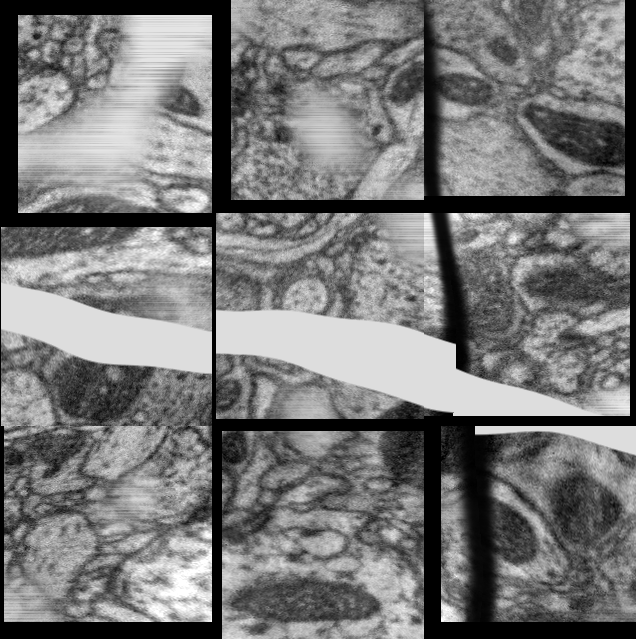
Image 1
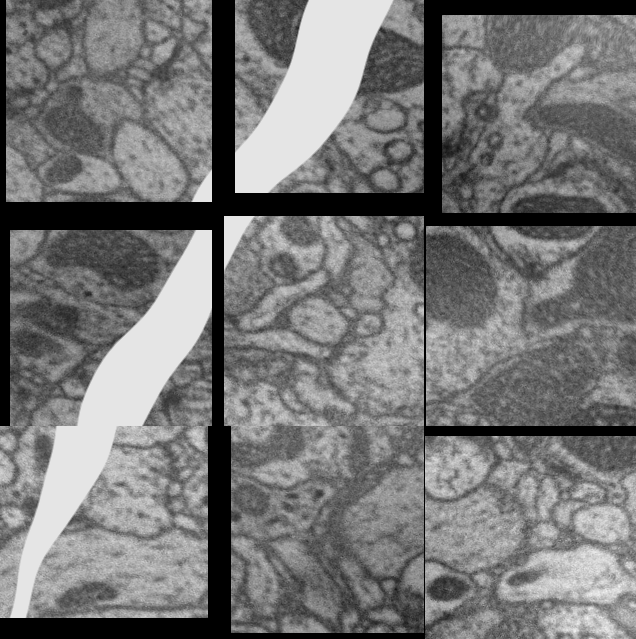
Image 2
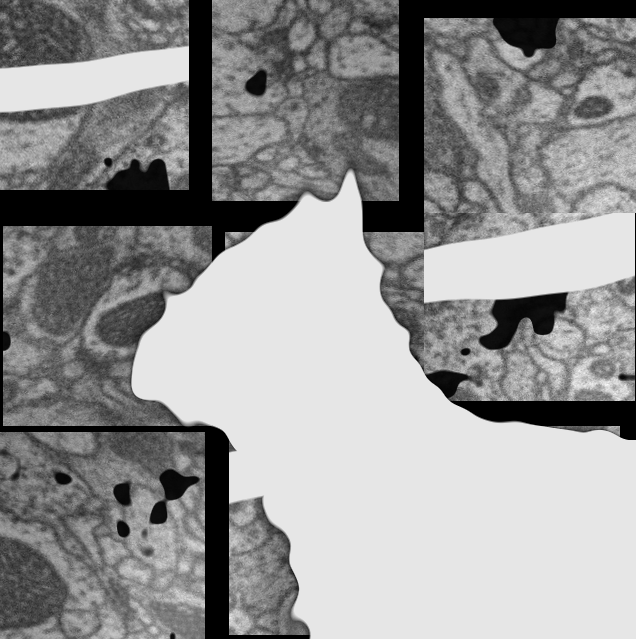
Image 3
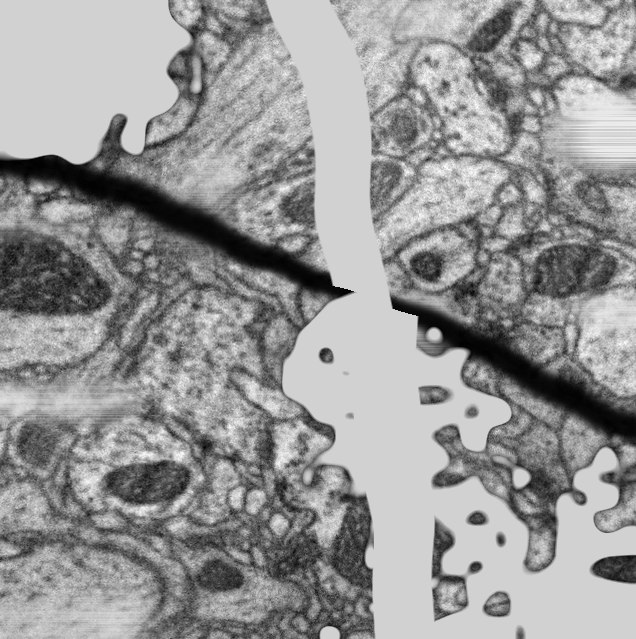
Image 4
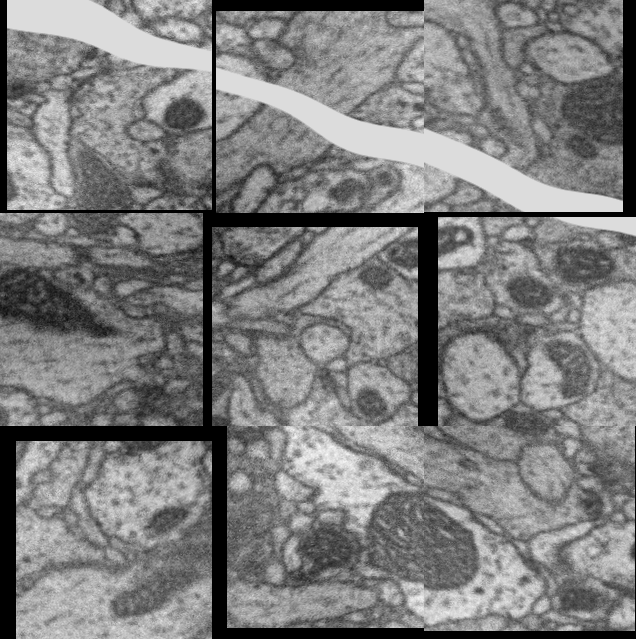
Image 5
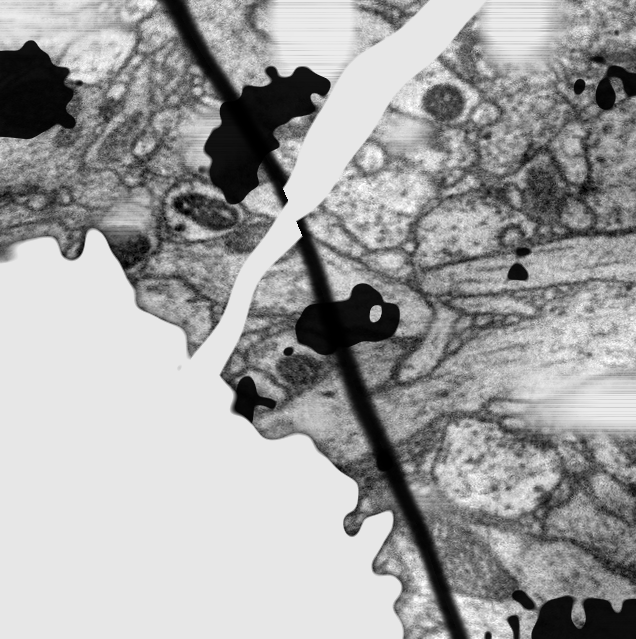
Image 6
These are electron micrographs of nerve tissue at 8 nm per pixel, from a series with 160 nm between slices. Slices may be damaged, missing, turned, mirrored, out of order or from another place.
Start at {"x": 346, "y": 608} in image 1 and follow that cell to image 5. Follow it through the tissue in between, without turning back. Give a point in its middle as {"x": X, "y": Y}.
{"x": 438, "y": 561}

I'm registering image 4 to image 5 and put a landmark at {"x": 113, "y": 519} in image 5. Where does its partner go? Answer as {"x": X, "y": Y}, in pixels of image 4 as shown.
{"x": 100, "y": 477}

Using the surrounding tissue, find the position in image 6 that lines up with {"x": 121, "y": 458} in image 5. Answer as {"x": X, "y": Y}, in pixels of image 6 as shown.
{"x": 523, "y": 446}

